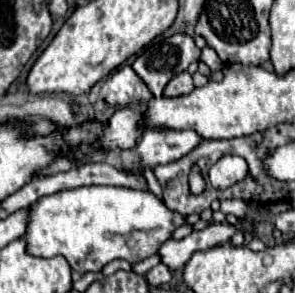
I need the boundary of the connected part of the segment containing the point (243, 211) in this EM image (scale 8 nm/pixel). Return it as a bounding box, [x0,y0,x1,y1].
[221,199,249,217]

